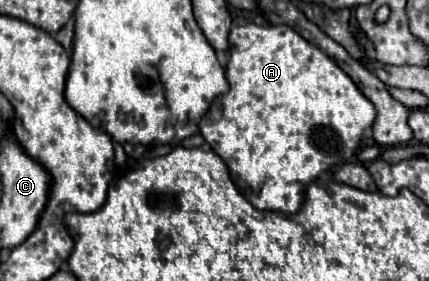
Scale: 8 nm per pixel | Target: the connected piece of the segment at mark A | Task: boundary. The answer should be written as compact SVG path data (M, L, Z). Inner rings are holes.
M236 26L230 30L228 44L230 60L226 64L226 80L230 90L220 98L224 106L222 120L214 120L214 110L208 110L200 118L198 130L210 148L222 156L238 192L242 192L254 208L294 214L302 206L304 190L314 178L356 154L362 132L372 126L376 110L330 56L290 26Z

